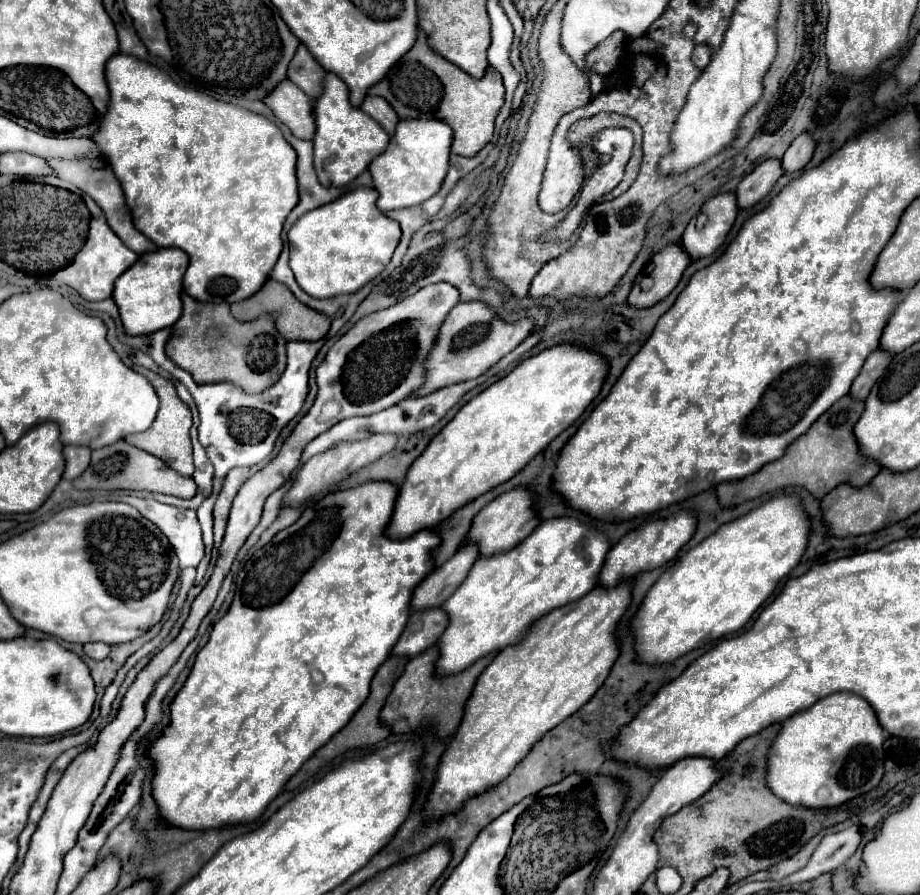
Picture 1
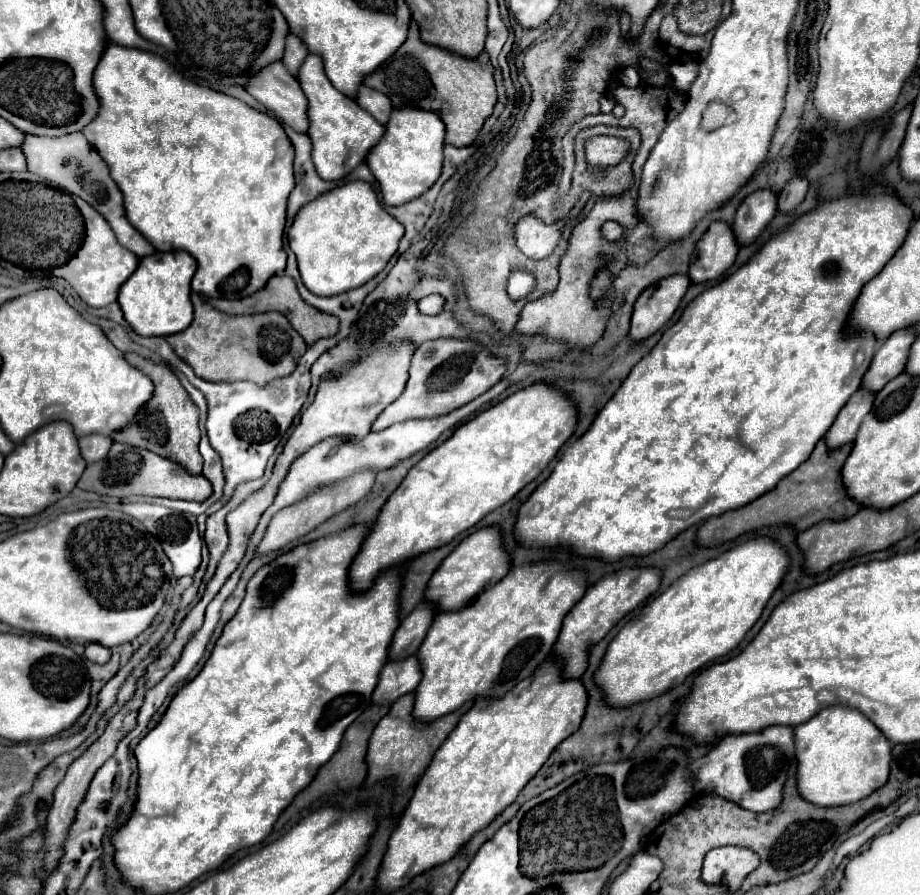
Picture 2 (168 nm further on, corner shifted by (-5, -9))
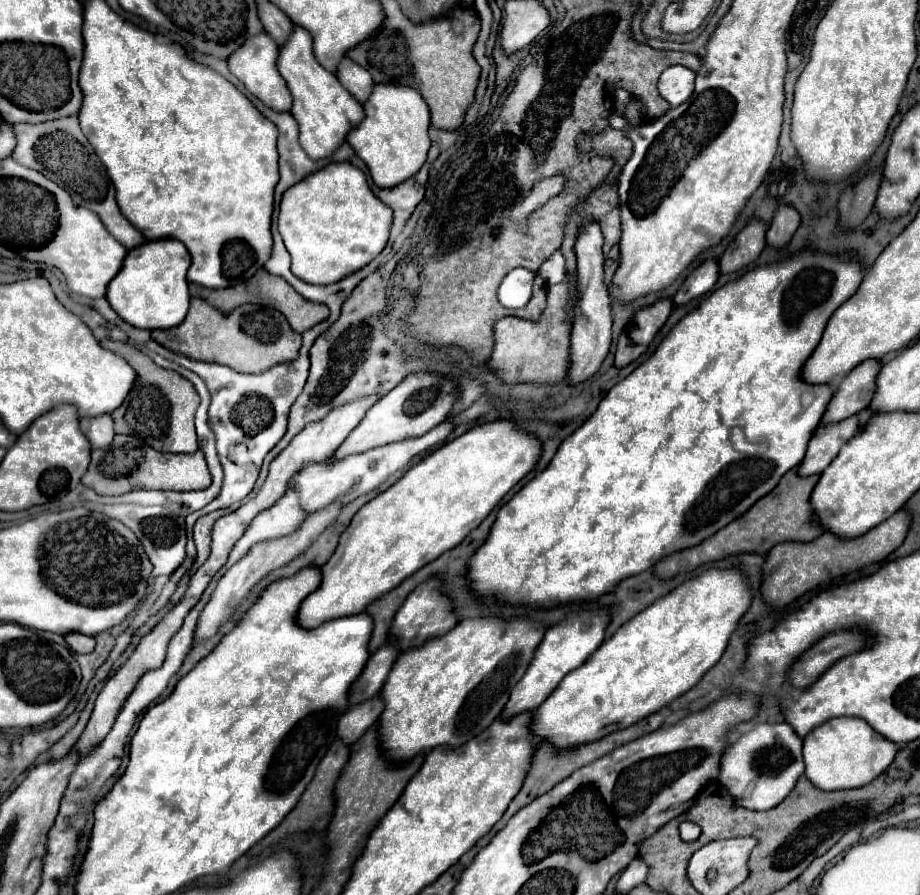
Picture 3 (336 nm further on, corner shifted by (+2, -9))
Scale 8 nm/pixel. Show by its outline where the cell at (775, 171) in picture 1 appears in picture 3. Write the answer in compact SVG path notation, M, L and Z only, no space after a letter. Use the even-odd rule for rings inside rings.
M751 220L721 256L719 274L731 274L749 266L759 258L763 248L765 248L765 224L759 220Z

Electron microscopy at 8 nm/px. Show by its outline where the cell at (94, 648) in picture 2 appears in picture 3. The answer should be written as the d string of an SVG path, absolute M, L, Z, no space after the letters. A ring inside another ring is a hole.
M69 632L63 638L65 638L67 646L73 652L79 652L79 654L89 654L95 648L95 640L91 636L85 636L85 634L79 634L79 632Z

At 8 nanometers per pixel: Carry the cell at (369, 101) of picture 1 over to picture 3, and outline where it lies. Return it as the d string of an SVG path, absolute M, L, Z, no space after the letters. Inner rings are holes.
M343 56L343 60L339 62L337 66L337 78L339 82L351 90L351 94L355 98L359 98L359 102L363 104L369 94L371 94L371 88L373 88L373 80L371 80L371 74L367 74L367 70L355 62L351 62L349 56Z

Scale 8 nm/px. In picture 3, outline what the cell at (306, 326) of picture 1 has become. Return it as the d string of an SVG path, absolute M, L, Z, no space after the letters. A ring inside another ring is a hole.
M259 268L255 272L253 278L249 278L247 282L237 282L235 286L227 288L227 290L207 290L205 286L195 286L193 282L189 282L189 292L191 296L203 296L211 306L215 308L221 308L223 312L231 312L231 308L237 308L239 304L263 304L263 306L271 306L275 310L279 310L281 314L285 314L285 318L289 320L291 328L299 334L303 334L305 330L309 330L311 326L323 322L327 316L329 316L329 310L327 306L323 304L317 304L317 302L307 302L301 294L297 294L293 290L293 286L289 282L285 282L283 278L275 276L275 274L269 274L265 268Z

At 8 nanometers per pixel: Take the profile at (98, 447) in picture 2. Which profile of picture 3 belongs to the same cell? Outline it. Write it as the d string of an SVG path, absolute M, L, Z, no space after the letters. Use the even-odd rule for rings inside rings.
M99 414L95 418L81 418L81 430L89 438L93 448L109 446L115 436L111 414Z

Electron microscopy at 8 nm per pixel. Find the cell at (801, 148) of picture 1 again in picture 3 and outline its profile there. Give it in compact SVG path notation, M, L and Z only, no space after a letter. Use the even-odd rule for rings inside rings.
M793 206L779 208L775 212L771 228L767 230L767 246L775 248L775 250L785 248L789 244L791 236L795 234L797 226L799 226L799 214L797 214L797 210L793 210Z

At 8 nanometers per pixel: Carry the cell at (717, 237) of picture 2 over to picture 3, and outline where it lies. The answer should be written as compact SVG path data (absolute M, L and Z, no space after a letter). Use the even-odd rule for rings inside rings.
M707 260L705 264L701 264L691 276L687 276L687 280L681 284L679 292L673 296L673 304L675 306L683 306L703 294L707 294L713 284L719 278L719 266L715 260Z

